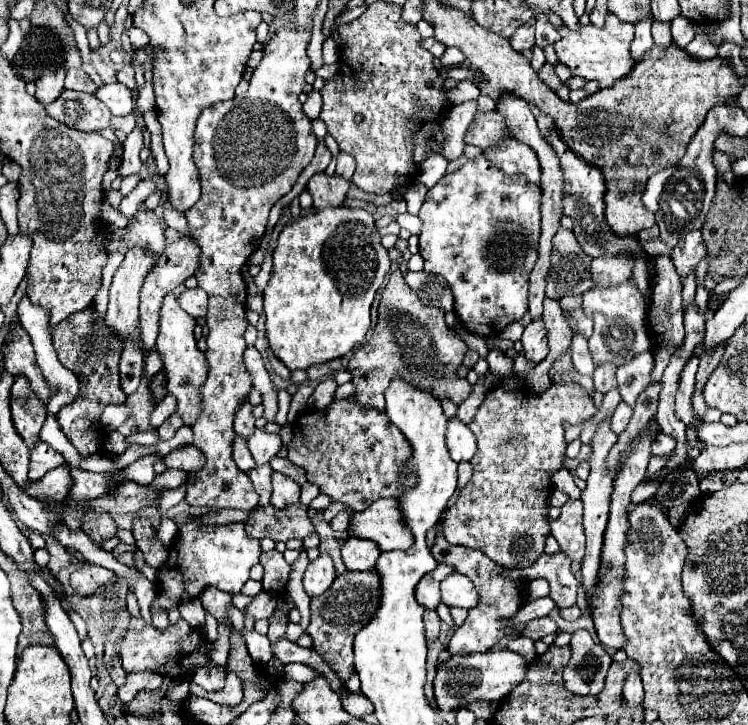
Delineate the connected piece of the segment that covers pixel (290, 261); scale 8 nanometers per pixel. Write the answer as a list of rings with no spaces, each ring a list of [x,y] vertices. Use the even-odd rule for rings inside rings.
[[[347,206],[323,208],[289,222],[279,234],[277,248],[273,252],[271,278],[263,292],[267,340],[275,356],[289,370],[305,370],[309,366],[341,358],[357,344],[361,344],[371,326],[369,310],[375,292],[383,284],[383,278],[389,272],[389,264],[389,254],[381,246],[375,220],[367,210],[353,210]]]

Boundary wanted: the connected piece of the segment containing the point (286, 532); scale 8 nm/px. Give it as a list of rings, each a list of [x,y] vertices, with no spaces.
[[[301,502],[289,504],[287,508],[275,508],[275,506],[257,506],[245,524],[245,532],[251,538],[271,538],[271,540],[283,540],[289,538],[305,538],[315,528],[311,520],[307,518],[307,508]]]

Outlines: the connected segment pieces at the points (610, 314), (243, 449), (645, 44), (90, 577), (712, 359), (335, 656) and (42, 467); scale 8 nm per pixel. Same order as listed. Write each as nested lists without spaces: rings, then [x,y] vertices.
[[[629,278],[619,286],[599,288],[583,294],[583,312],[593,318],[593,336],[589,338],[589,352],[595,360],[595,364],[603,362],[615,362],[615,366],[625,364],[635,354],[645,352],[651,348],[651,338],[647,336],[647,328],[643,328],[643,308],[645,298],[641,290],[635,286],[635,282]]]
[[[235,436],[233,440],[233,458],[237,462],[237,468],[247,472],[251,468],[255,468],[255,460],[247,448],[247,440],[243,440],[243,436]]]
[[[651,18],[635,24],[635,38],[631,42],[631,56],[635,62],[641,62],[645,52],[653,46],[653,38],[651,38]]]
[[[83,562],[73,574],[71,574],[71,586],[79,596],[91,596],[97,590],[103,590],[105,586],[113,584],[117,580],[115,572],[105,570],[103,566]]]
[[[721,344],[711,356],[703,356],[703,358],[701,358],[701,362],[699,362],[699,370],[697,370],[695,390],[703,390],[705,382],[709,380],[711,372],[717,368],[717,364],[719,364],[719,360],[721,360],[721,356],[723,356],[723,348],[725,348],[725,344]]]
[[[367,570],[367,572],[343,572],[335,578],[335,582],[331,584],[329,590],[325,590],[321,596],[313,596],[311,598],[311,624],[307,634],[313,638],[313,650],[327,660],[327,664],[331,666],[331,670],[345,682],[351,672],[353,672],[353,638],[355,632],[359,632],[359,628],[363,628],[363,624],[367,624],[367,620],[371,618],[371,612],[375,612],[375,596],[379,594],[379,582],[375,580],[375,572]]]
[[[39,442],[33,450],[31,450],[31,464],[29,464],[29,476],[31,480],[41,480],[49,470],[57,468],[57,466],[63,466],[65,464],[65,458],[55,452],[49,444],[45,442]]]

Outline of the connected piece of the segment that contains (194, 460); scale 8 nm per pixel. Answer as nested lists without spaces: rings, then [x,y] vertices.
[[[187,444],[187,446],[179,446],[173,452],[169,452],[163,458],[163,462],[167,464],[167,468],[191,472],[191,470],[199,470],[203,466],[203,454],[195,446]]]

